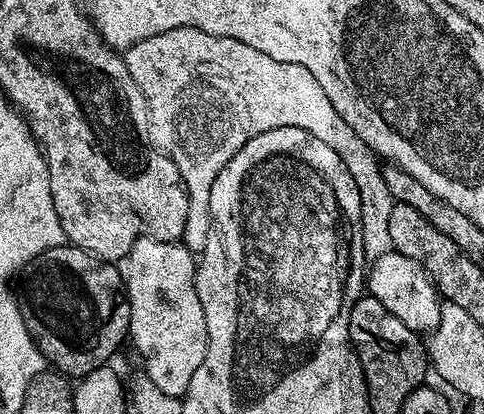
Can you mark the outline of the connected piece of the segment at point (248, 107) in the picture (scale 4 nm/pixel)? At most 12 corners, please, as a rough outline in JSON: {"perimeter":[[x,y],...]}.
{"perimeter":[[195,27],[124,50],[149,140],[208,206],[248,141],[343,159],[366,258],[390,252],[377,154],[299,63]]}

